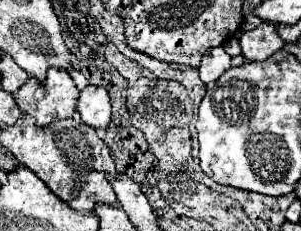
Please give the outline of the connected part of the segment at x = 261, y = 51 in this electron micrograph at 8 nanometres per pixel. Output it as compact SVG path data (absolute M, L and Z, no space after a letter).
M261 23L257 29L245 31L239 37L239 45L241 45L241 55L247 61L265 61L273 53L281 51L285 47L285 41L277 37L275 25Z

